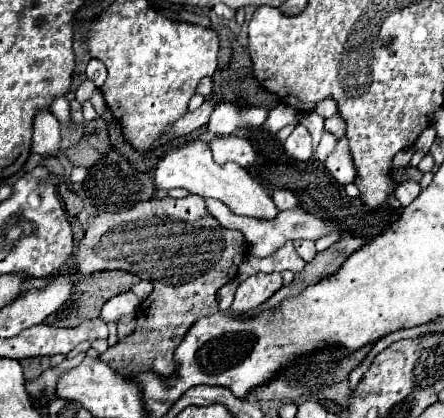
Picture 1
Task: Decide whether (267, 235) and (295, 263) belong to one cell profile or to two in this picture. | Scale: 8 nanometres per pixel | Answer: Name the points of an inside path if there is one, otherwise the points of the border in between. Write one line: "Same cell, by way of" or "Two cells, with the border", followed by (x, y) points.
Two cells, with the border (249, 254), (252, 257), (266, 258), (275, 253), (277, 248), (282, 248), (288, 241), (294, 241)

